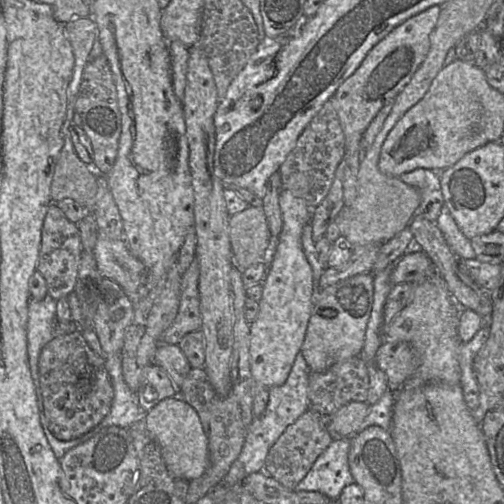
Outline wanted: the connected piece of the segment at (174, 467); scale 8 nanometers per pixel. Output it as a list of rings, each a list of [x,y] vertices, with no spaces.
[[[169,397],[144,413],[147,430],[160,449],[169,473],[178,479],[192,481],[206,470],[208,440],[195,409],[181,397]]]

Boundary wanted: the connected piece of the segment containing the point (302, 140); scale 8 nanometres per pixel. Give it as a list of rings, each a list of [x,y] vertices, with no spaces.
[[[330,98],[303,130],[295,148],[281,164],[279,171],[283,188],[304,199],[311,208],[317,207],[328,194],[336,169],[344,155],[344,133],[332,98]]]

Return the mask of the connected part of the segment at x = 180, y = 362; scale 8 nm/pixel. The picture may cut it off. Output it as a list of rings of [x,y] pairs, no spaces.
[[[160,343],[154,363],[168,374],[178,390],[192,368],[179,346],[174,344]]]

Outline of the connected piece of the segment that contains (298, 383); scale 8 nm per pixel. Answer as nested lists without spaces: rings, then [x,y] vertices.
[[[299,352],[285,383],[281,386],[269,388],[269,399],[265,412],[261,417],[253,418],[251,425],[247,428],[243,449],[236,461],[231,465],[223,482],[229,489],[236,490],[238,497],[241,490],[240,483],[243,478],[251,473],[263,471],[270,448],[289,425],[293,424],[305,411],[311,408],[308,398],[310,372],[302,353]]]

